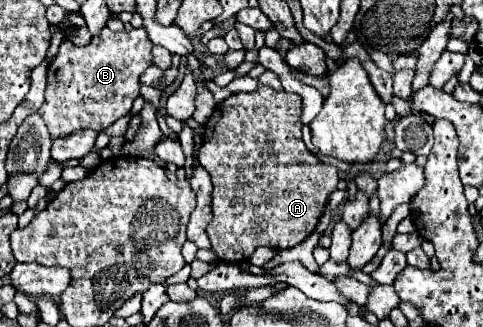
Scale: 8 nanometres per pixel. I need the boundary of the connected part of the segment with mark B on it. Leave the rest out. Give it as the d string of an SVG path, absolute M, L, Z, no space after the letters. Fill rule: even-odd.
M105 27L85 47L63 41L57 57L49 65L45 103L39 109L51 141L63 139L79 129L103 131L117 119L129 115L133 101L139 95L139 77L151 67L151 49L153 43L145 27L133 27L131 31L111 31Z

